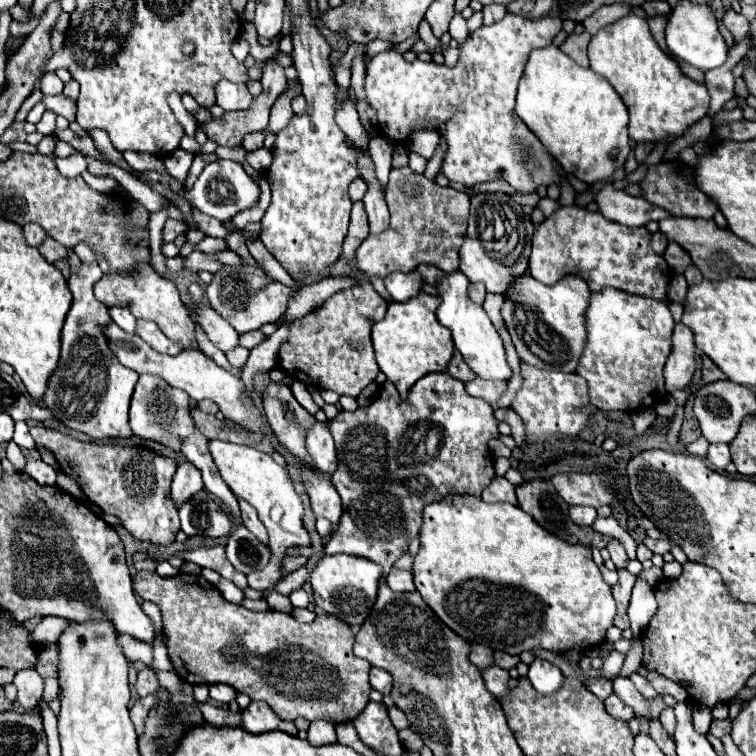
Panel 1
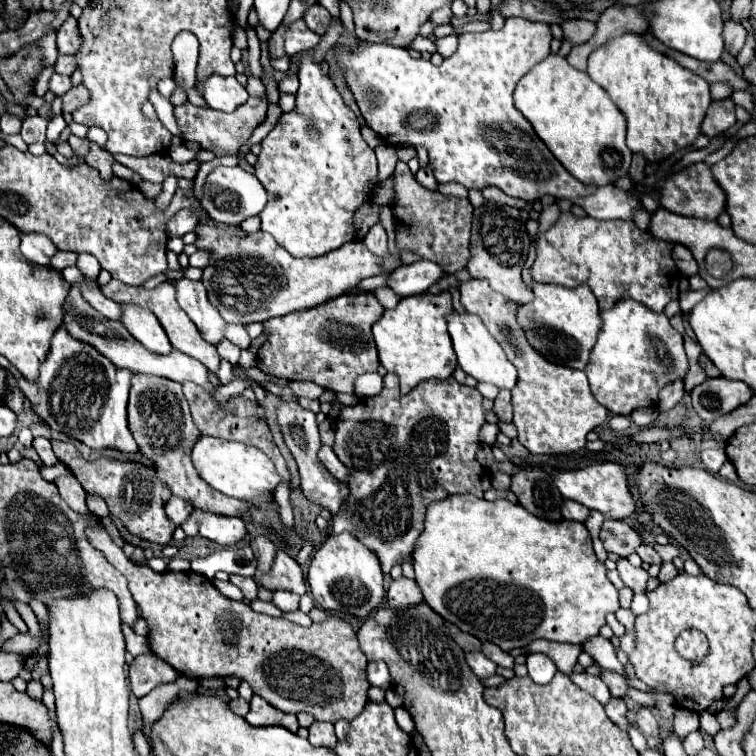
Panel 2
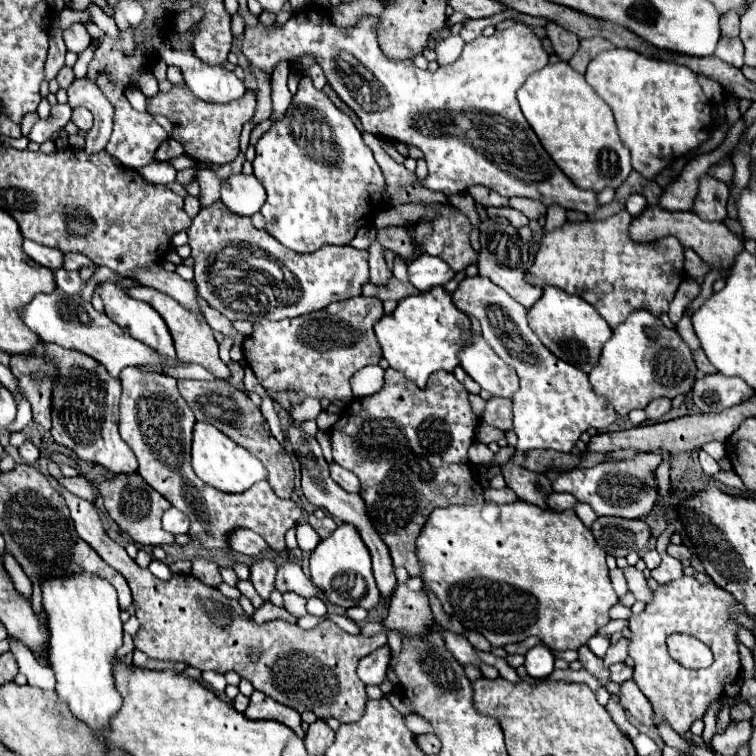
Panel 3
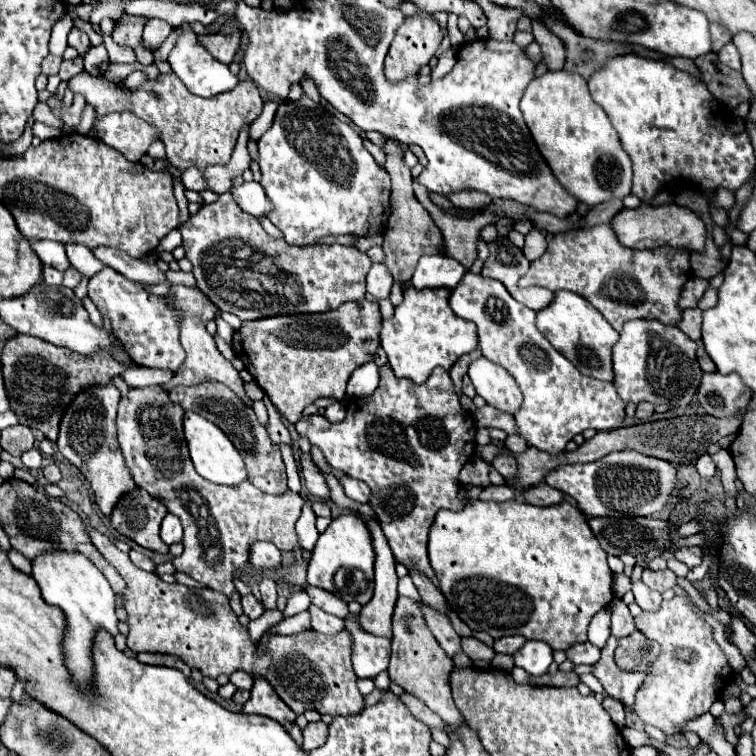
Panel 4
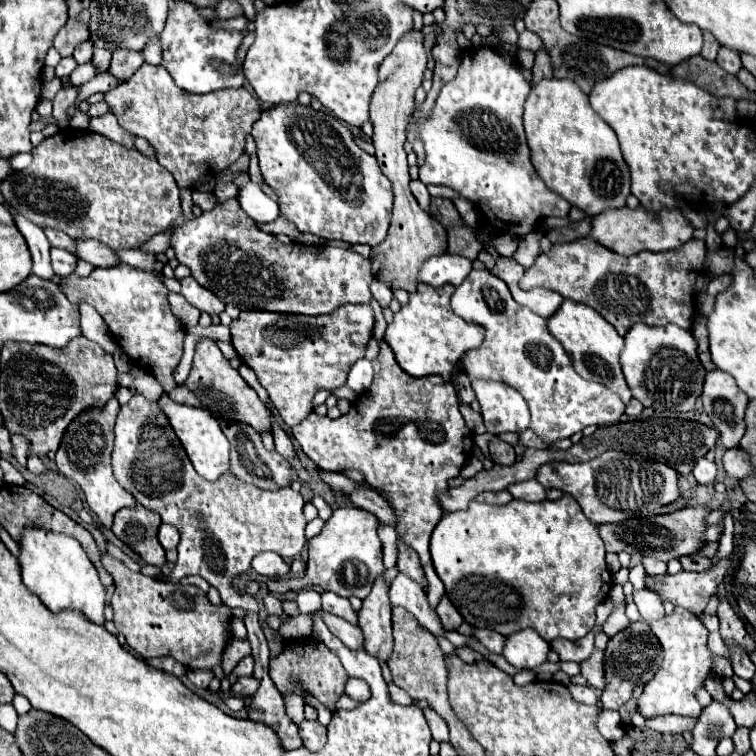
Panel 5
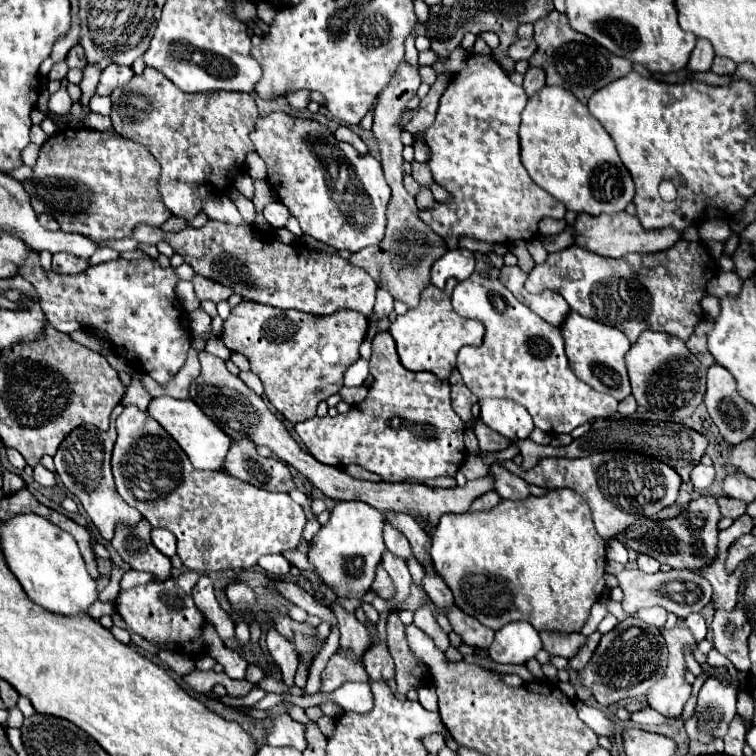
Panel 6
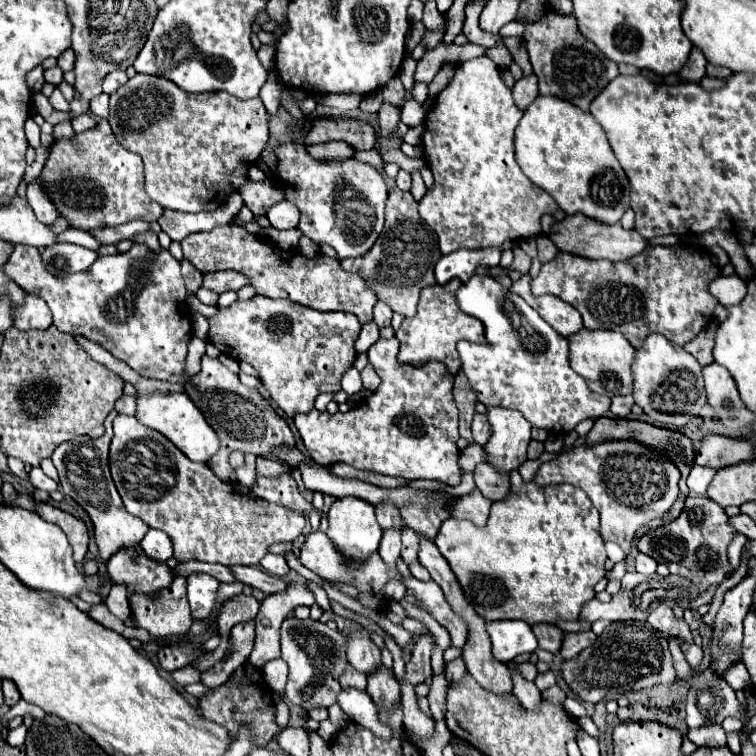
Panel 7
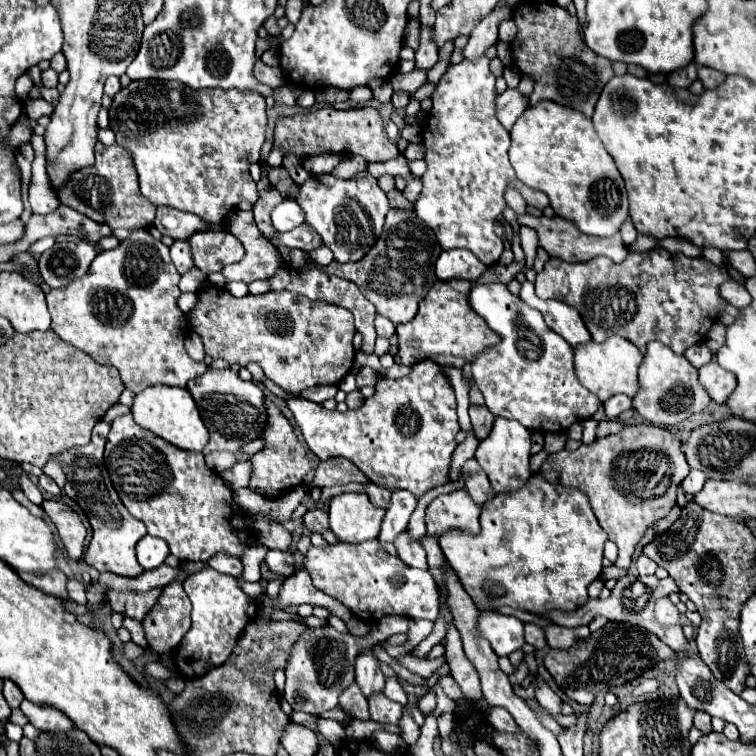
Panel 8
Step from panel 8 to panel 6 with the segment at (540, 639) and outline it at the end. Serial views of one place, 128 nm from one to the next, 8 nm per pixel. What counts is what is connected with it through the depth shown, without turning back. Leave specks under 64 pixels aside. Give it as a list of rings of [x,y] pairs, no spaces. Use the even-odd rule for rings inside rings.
[[[540,634],[544,650],[550,656],[562,656],[562,658],[572,658],[578,654],[578,650],[584,646],[588,640],[584,634]]]

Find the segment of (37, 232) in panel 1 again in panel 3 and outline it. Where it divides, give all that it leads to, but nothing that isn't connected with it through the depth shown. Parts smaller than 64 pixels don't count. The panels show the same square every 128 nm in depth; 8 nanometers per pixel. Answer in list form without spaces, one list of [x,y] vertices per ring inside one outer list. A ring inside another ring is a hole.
[[[24,240],[24,252],[34,260],[38,262],[40,266],[46,266],[50,270],[58,270],[62,268],[62,258],[64,254],[56,248],[48,248],[48,246],[40,246],[38,242],[28,242]]]

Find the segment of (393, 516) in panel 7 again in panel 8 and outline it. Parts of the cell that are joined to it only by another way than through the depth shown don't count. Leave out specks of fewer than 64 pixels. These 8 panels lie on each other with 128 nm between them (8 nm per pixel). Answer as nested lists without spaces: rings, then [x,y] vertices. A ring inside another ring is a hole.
[[[368,482],[368,484],[366,484],[366,494],[370,496],[370,502],[372,502],[374,506],[388,510],[388,498],[390,498],[390,490],[386,490],[386,488],[382,488],[382,486],[376,486],[376,484]]]

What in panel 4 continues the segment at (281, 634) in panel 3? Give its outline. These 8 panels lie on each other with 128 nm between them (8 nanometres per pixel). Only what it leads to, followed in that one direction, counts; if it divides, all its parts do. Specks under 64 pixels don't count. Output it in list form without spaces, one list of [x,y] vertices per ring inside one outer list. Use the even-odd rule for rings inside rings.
[[[84,522],[84,528],[98,552],[126,580],[124,608],[128,612],[128,648],[132,652],[172,654],[210,678],[218,678],[220,674],[230,676],[244,670],[254,680],[268,680],[274,692],[296,714],[316,710],[330,716],[354,716],[364,710],[364,696],[356,686],[358,678],[352,670],[352,636],[348,630],[334,636],[326,636],[316,630],[288,636],[272,634],[260,650],[258,642],[250,640],[248,628],[238,622],[238,616],[224,594],[212,588],[190,588],[178,582],[168,584],[154,572],[136,568],[128,554],[120,552],[110,538],[100,534],[90,522]]]

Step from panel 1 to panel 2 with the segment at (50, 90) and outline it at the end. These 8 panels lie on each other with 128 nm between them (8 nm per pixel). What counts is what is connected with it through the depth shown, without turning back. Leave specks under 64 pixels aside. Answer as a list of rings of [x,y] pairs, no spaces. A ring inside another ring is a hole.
[[[52,74],[48,86],[50,86],[50,90],[52,90],[56,96],[60,96],[60,94],[66,94],[66,92],[72,88],[72,82],[70,82],[70,76]]]

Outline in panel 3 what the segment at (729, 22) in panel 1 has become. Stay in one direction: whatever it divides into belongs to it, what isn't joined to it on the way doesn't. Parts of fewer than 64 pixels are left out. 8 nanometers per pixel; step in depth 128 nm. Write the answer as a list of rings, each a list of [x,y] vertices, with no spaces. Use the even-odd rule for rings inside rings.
[[[720,38],[718,48],[716,48],[716,56],[722,58],[724,62],[742,68],[744,64],[744,44],[740,44],[740,38]]]

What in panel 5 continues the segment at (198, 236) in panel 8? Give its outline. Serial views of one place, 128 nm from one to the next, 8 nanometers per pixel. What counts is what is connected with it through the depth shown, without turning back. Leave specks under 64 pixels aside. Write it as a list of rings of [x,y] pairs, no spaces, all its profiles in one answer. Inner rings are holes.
[[[228,198],[212,210],[194,216],[184,226],[172,232],[172,248],[180,264],[194,272],[194,280],[216,294],[224,304],[236,304],[240,310],[268,310],[286,314],[330,314],[342,304],[370,302],[372,262],[354,250],[338,246],[304,246],[300,242],[282,244],[276,236],[266,234],[240,208],[236,198]]]

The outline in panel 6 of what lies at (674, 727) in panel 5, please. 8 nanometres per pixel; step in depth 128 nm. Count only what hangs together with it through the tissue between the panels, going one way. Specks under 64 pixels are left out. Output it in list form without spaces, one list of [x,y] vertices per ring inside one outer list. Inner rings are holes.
[[[646,708],[646,710],[634,712],[632,714],[632,722],[638,724],[638,726],[646,726],[646,724],[670,724],[670,718],[668,716],[660,716],[652,708]]]

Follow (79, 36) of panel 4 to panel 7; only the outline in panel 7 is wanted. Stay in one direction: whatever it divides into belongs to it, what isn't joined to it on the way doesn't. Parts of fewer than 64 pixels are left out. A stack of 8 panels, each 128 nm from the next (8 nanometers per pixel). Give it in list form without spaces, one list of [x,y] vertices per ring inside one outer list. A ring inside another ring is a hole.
[[[68,48],[68,50],[66,50],[64,54],[60,54],[60,58],[58,58],[58,66],[60,66],[64,72],[74,70],[74,62],[76,62],[76,54],[74,54],[72,48]]]

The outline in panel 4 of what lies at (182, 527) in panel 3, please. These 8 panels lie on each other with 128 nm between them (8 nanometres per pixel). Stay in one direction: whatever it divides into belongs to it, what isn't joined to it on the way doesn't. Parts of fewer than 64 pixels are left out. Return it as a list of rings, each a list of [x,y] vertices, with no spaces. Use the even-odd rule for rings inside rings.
[[[166,514],[166,518],[162,520],[160,536],[166,544],[174,544],[174,542],[182,540],[182,526],[180,526],[180,520],[176,520],[174,514]]]

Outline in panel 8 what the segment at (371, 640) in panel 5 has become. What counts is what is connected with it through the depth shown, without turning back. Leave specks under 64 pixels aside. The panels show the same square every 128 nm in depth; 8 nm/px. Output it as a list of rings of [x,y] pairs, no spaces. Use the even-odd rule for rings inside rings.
[[[384,692],[380,694],[372,694],[368,698],[370,704],[370,720],[380,722],[380,724],[398,724],[402,718],[402,704],[390,700],[384,696]]]

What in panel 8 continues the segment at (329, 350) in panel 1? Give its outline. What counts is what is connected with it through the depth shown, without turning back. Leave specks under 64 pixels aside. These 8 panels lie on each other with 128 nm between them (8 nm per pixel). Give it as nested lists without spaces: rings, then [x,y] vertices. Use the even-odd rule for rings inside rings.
[[[206,282],[198,292],[196,308],[188,314],[188,322],[192,330],[200,334],[206,354],[210,354],[212,358],[224,358],[230,364],[240,366],[256,362],[264,370],[264,374],[290,396],[298,396],[302,390],[318,384],[338,386],[340,380],[350,372],[356,356],[352,348],[352,338],[356,334],[352,314],[346,308],[324,302],[312,302],[292,292],[266,292],[260,296],[248,294],[244,298],[234,298],[224,288]]]

